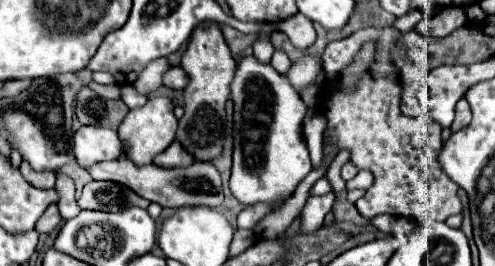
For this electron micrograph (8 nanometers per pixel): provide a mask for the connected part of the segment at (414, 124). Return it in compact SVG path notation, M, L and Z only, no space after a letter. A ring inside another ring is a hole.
M365 28L349 38L335 40L325 48L323 70L329 74L329 94L323 100L323 112L329 120L329 138L337 150L349 150L351 162L357 168L367 168L373 172L375 180L367 194L355 202L357 210L365 218L375 218L379 214L393 214L413 218L416 229L423 220L445 222L453 214L461 214L463 206L457 196L459 186L443 172L439 164L439 152L443 148L441 128L431 118L407 118L401 114L401 82L397 78L377 78L369 70L359 82L357 90L347 94L337 82L337 70L345 68L355 52L367 40L379 40L379 48L393 46L397 42L399 30L389 28Z

